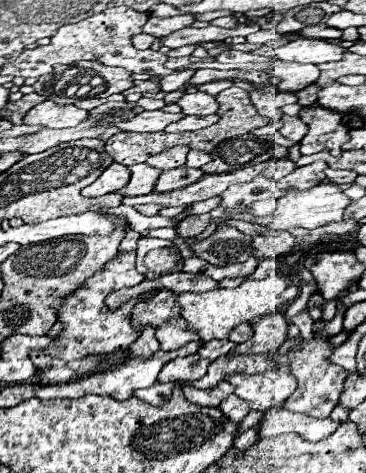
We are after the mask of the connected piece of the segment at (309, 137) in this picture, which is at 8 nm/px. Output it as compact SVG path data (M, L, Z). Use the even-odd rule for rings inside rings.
M307 106L301 108L299 116L309 128L301 140L301 154L317 154L321 150L329 150L333 156L341 154L341 146L349 140L349 130L341 124L341 114L323 106Z

